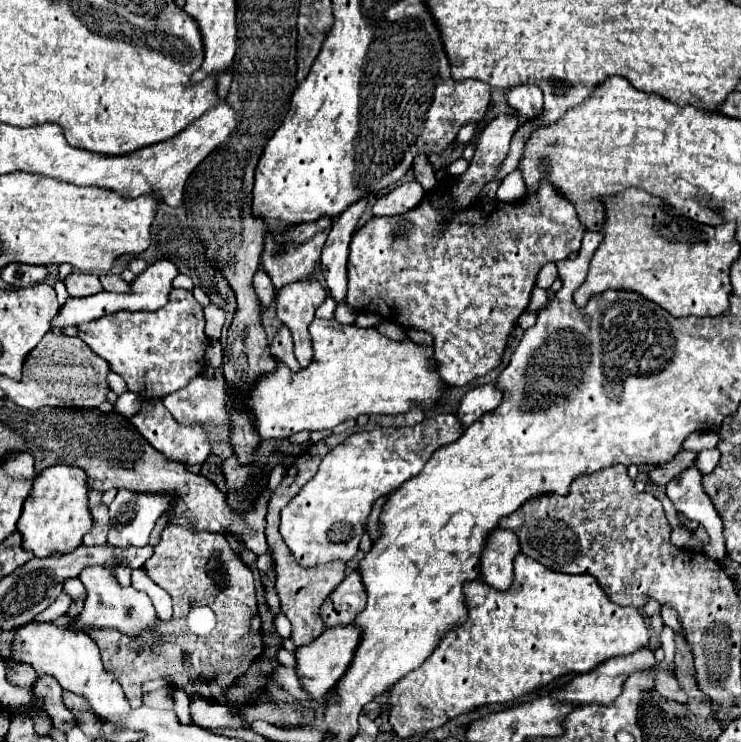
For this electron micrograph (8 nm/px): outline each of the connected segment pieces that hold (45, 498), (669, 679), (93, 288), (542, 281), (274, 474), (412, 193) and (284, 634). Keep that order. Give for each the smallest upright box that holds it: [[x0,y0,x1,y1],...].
[[17,465,93,557],[655,673,687,703],[65,273,103,297],[537,263,557,289],[269,465,285,493],[373,181,425,217],[273,613,291,638]]

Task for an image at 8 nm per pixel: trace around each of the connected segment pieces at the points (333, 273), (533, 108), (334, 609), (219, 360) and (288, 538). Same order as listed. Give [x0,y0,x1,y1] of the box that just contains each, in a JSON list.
[[321,197,369,303],[507,87,543,119],[319,571,365,627],[207,341,223,369],[281,413,463,567]]

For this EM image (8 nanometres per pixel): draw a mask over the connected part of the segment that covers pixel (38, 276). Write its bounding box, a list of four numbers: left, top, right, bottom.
[1,263,47,287]

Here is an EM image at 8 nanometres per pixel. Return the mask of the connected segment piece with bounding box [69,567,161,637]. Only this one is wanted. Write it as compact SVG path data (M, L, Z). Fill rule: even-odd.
M87 567L79 573L81 583L87 589L87 599L85 599L85 607L83 611L73 619L73 623L69 625L69 629L75 633L87 633L87 629L117 629L123 635L129 637L141 637L145 633L149 633L149 627L155 627L161 619L151 603L151 599L133 589L133 587L121 587L111 575L109 571L105 571L105 567Z

